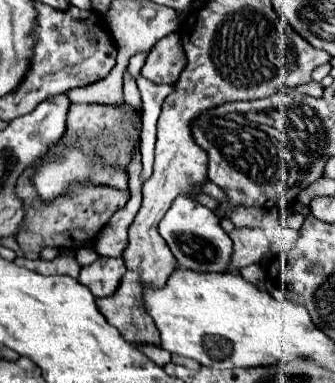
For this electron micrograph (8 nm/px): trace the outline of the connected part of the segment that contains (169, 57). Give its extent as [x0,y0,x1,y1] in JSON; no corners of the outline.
[142,33,186,83]

